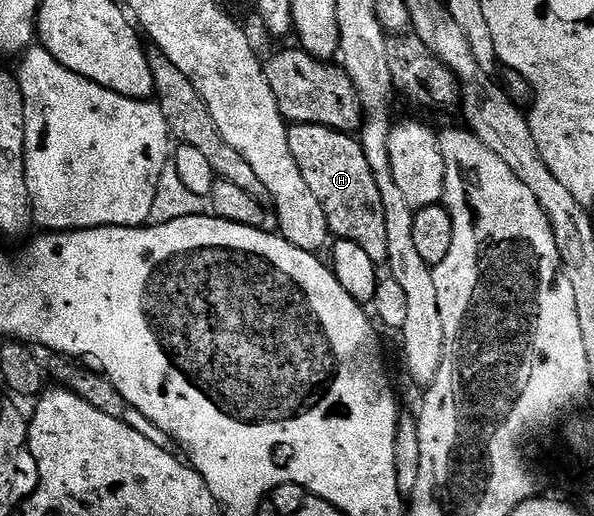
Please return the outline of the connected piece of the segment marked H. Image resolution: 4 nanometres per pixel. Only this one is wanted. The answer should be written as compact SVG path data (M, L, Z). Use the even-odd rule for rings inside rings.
M292 123L287 130L289 150L297 162L305 186L325 210L332 237L357 242L377 266L387 263L389 238L385 230L383 203L375 175L365 162L362 143L354 135L316 124Z

